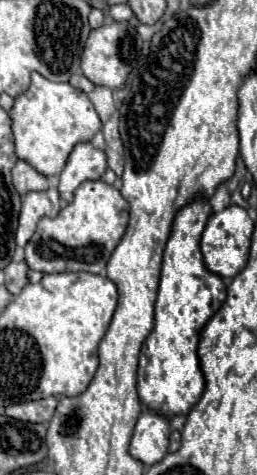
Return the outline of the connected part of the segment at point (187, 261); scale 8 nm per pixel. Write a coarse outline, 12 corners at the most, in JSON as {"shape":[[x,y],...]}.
{"shape":[[211,206],[179,210],[163,254],[139,400],[187,414],[205,388],[199,334],[223,280],[199,240]]}

